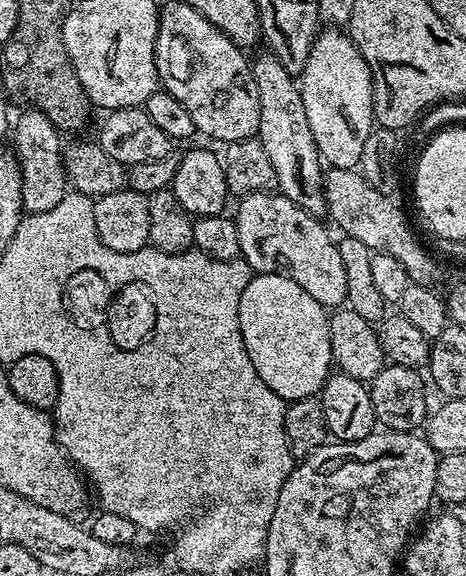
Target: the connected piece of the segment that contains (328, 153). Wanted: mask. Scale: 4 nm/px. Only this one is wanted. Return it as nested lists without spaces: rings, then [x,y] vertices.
[[[332,26],[317,33],[298,85],[321,159],[333,169],[355,169],[366,137],[375,125],[373,82],[365,58],[347,33]]]

